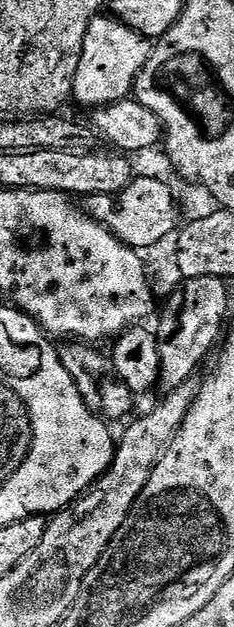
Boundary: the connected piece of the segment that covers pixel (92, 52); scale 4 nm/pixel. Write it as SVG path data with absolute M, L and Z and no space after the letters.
M97 16L85 32L85 44L81 52L81 64L77 64L74 101L83 106L98 108L112 106L128 97L135 89L135 78L151 59L152 43L133 28L114 16Z

